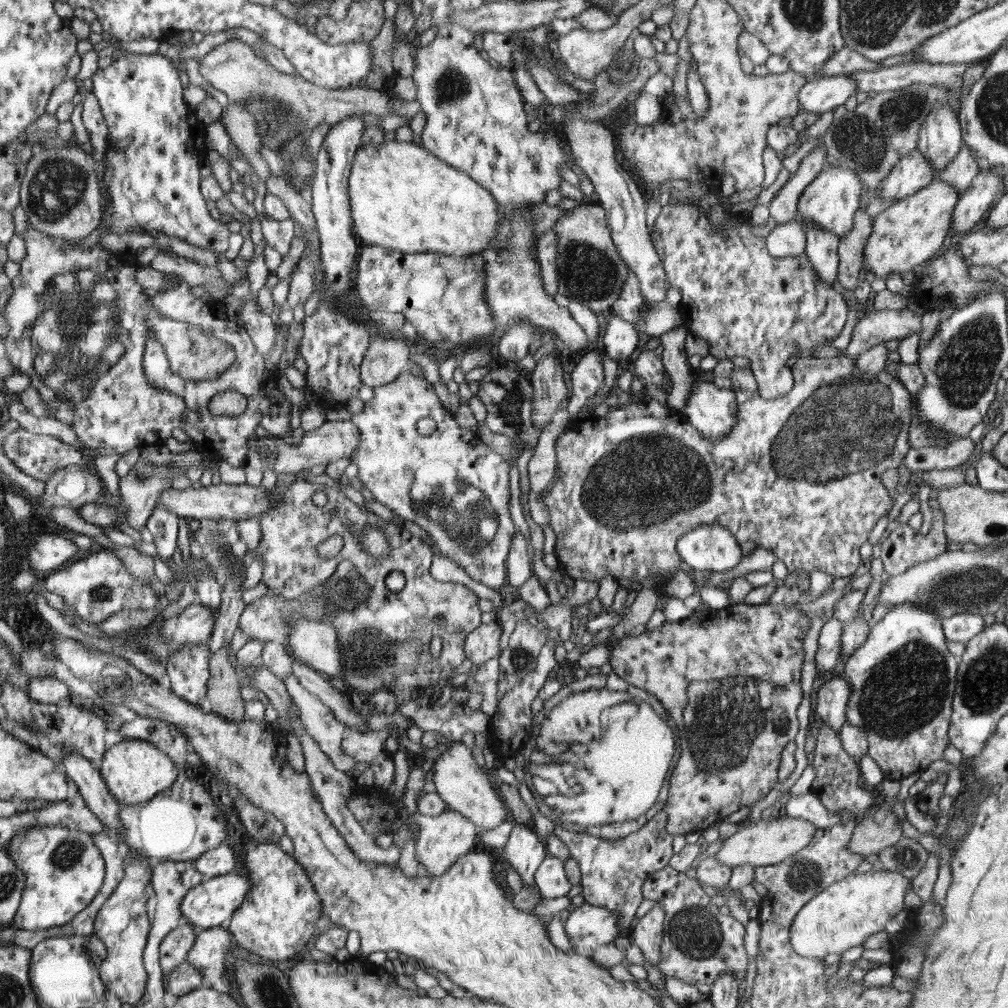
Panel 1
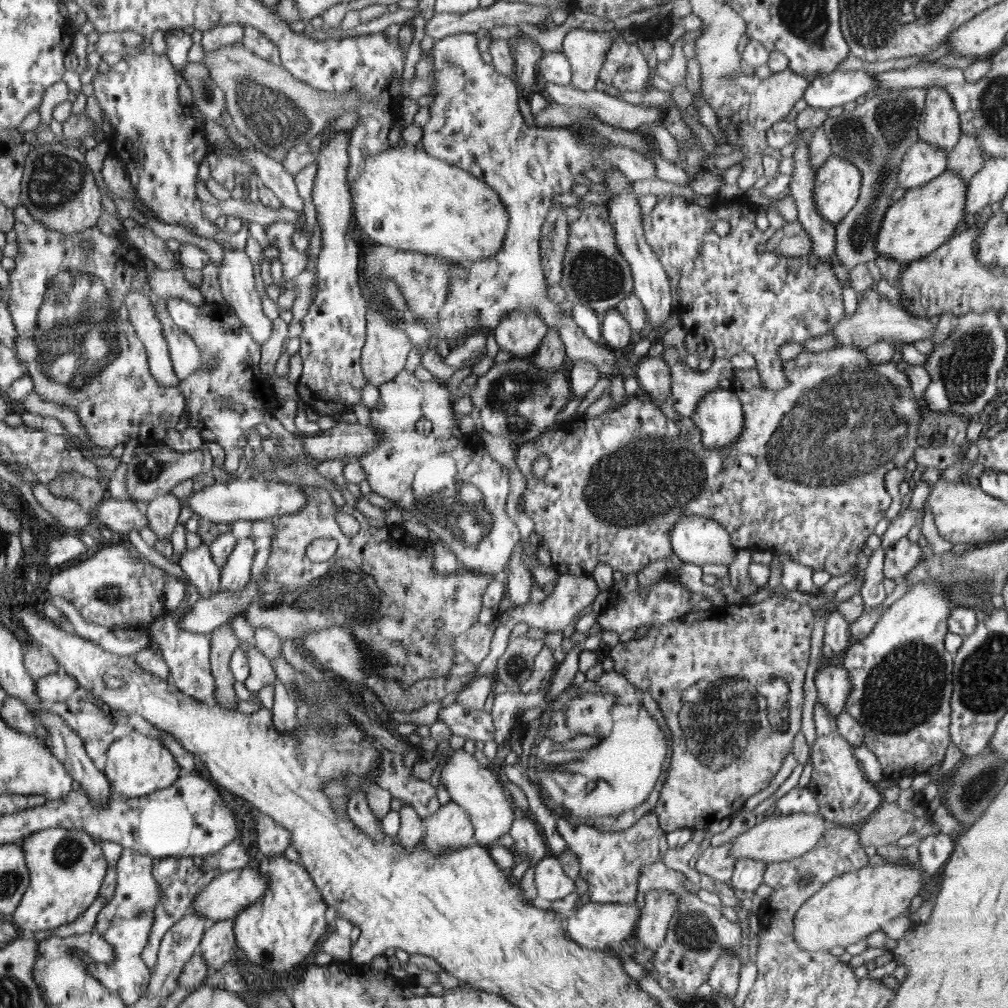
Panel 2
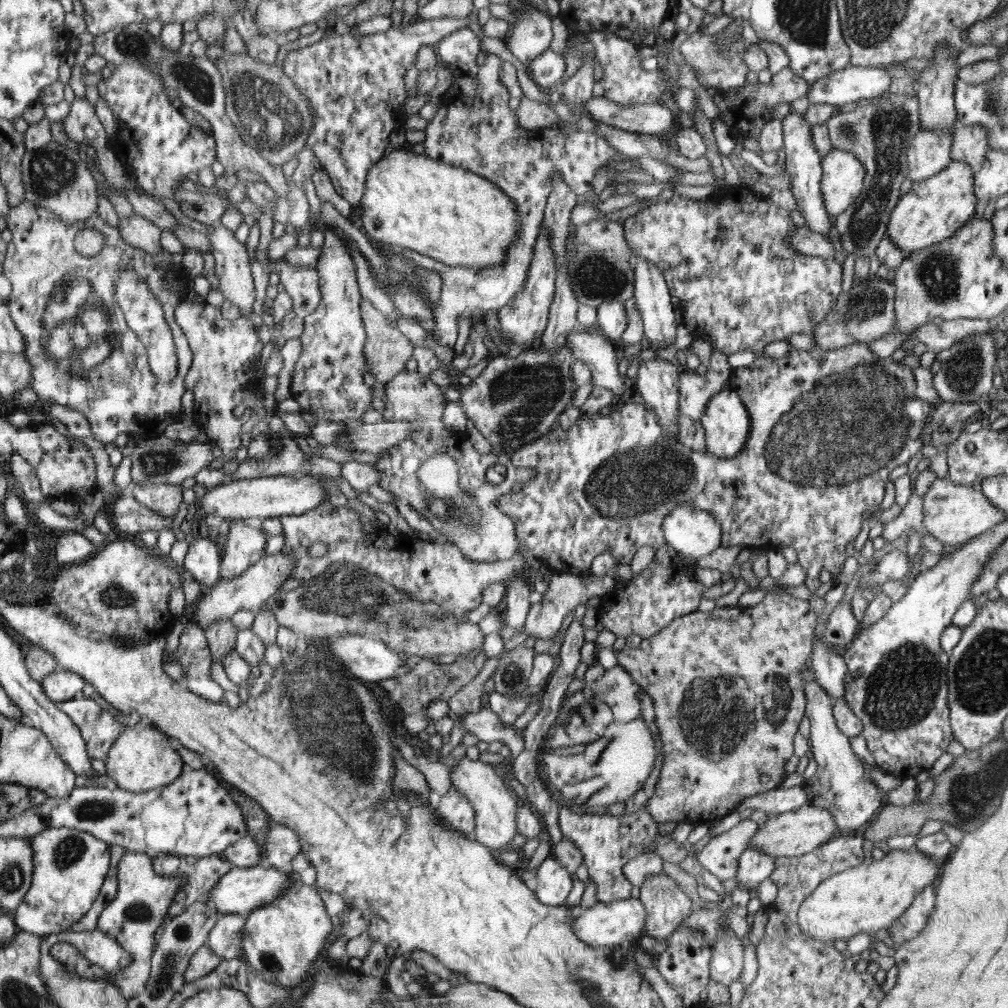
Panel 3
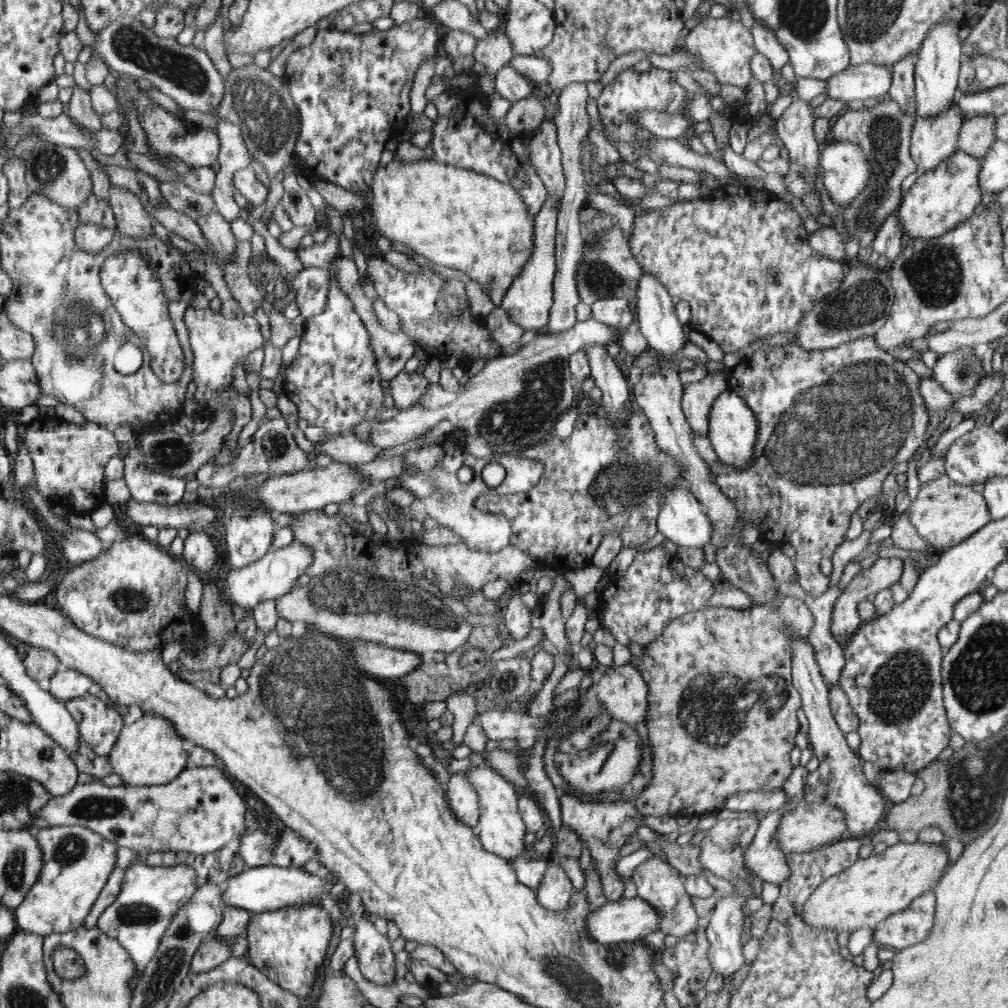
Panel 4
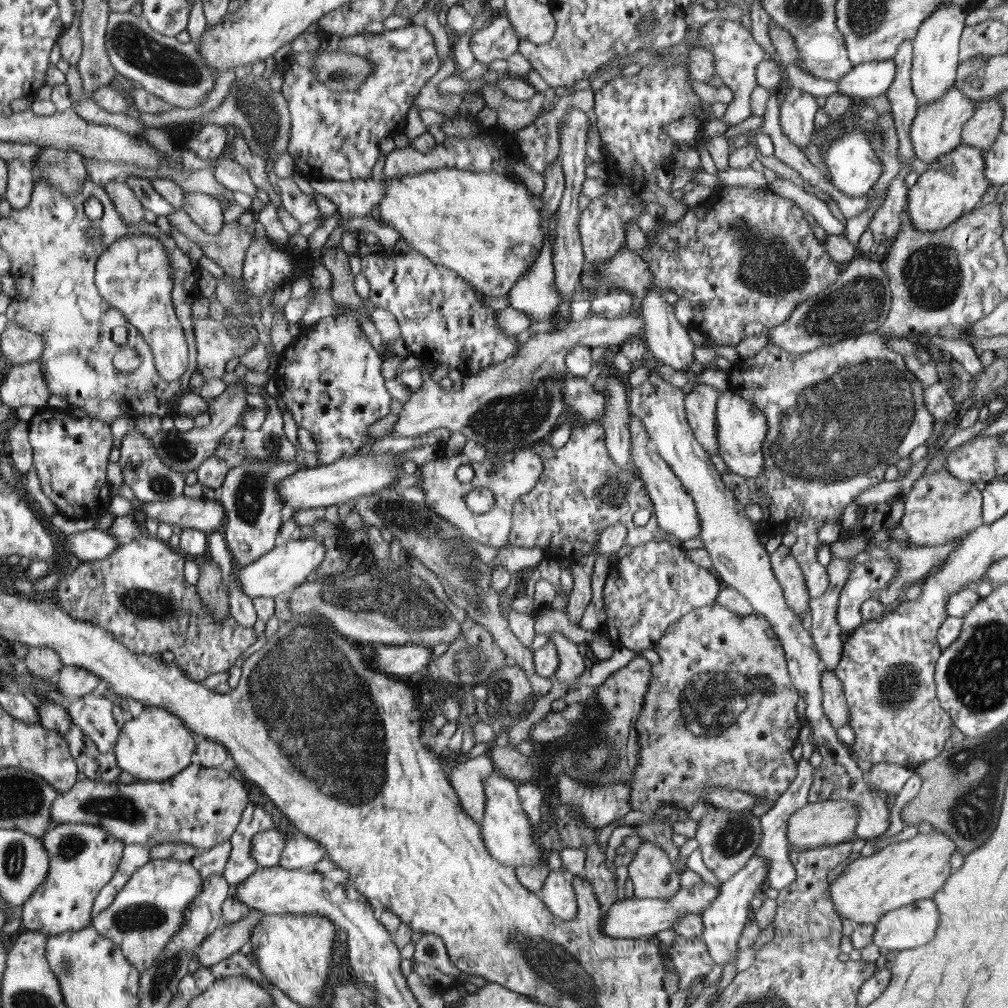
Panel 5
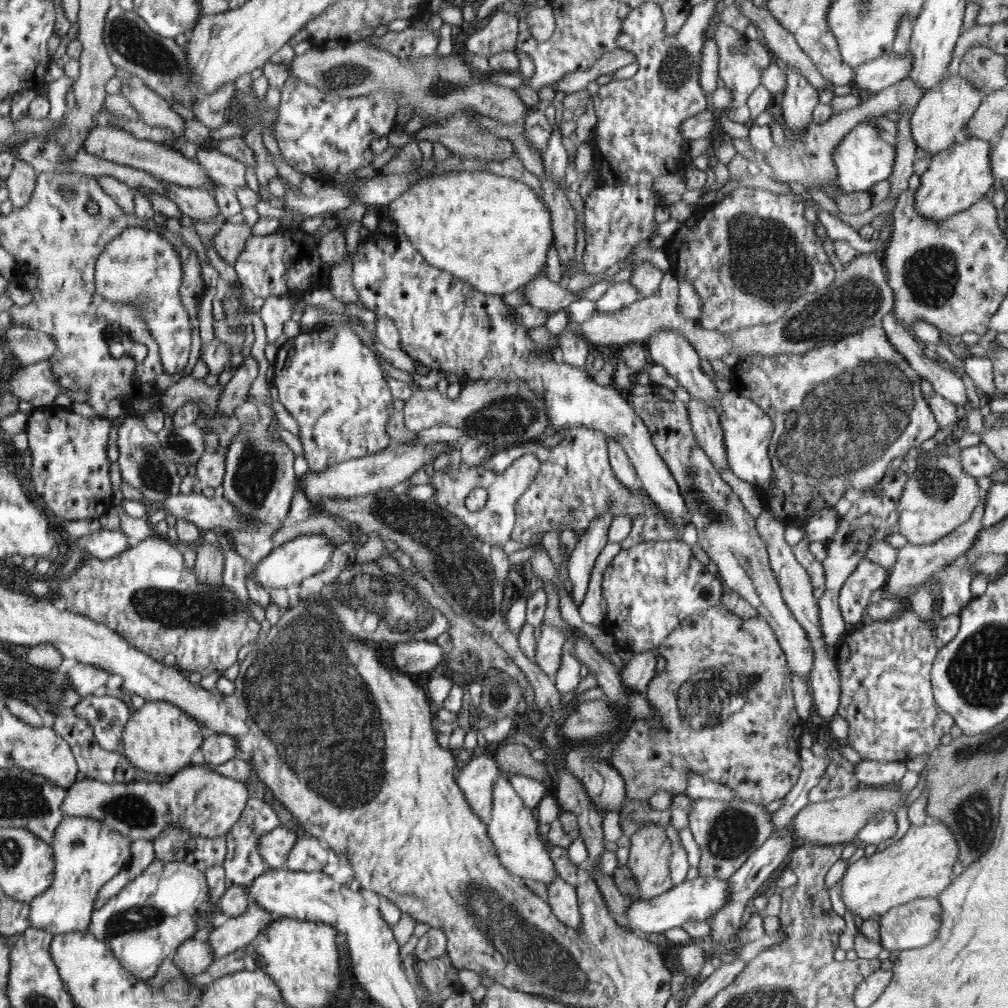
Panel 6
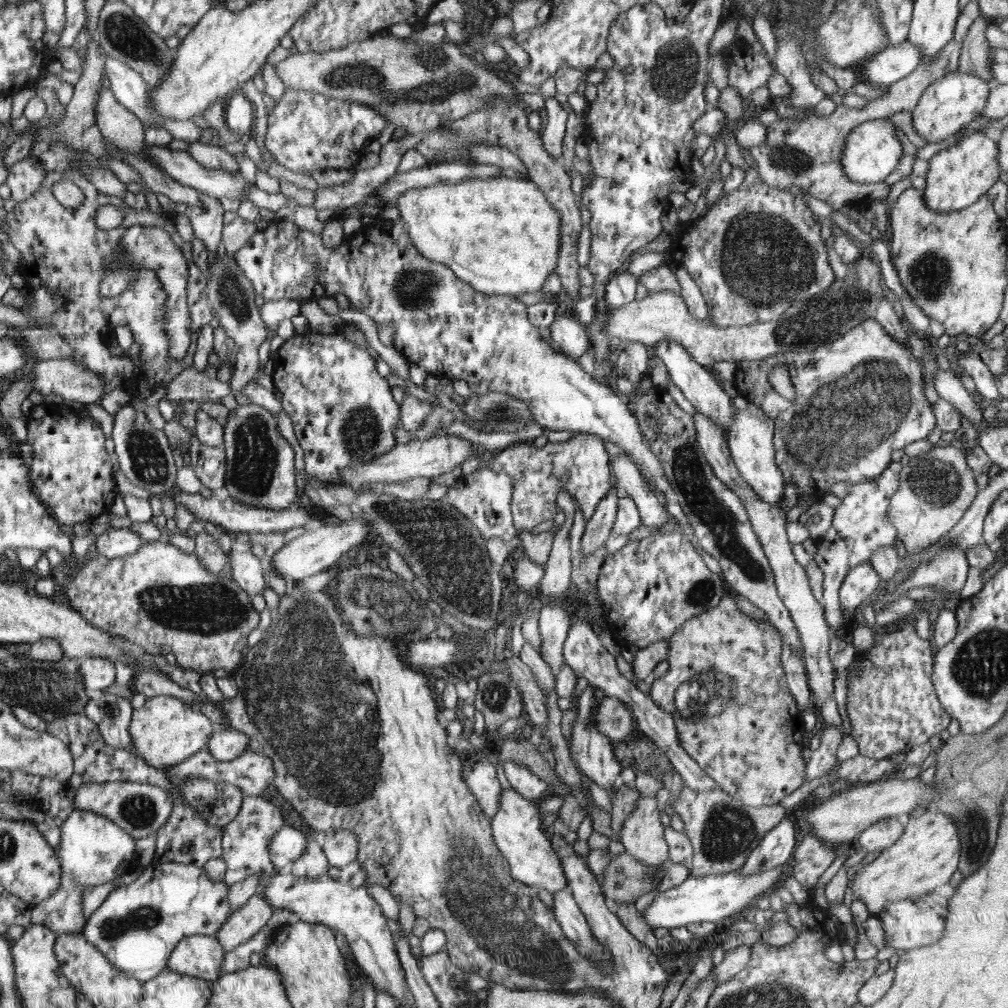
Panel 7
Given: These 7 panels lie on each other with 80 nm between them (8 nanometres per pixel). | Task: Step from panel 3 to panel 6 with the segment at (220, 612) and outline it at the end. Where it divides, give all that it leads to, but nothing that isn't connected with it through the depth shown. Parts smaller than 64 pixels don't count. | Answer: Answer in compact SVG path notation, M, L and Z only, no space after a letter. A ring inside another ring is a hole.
M300 534L294 540L282 544L254 565L251 570L254 580L269 590L269 588L287 588L295 584L300 585L304 578L318 575L318 572L327 568L332 553L336 549L336 545L333 545L326 537L325 534Z

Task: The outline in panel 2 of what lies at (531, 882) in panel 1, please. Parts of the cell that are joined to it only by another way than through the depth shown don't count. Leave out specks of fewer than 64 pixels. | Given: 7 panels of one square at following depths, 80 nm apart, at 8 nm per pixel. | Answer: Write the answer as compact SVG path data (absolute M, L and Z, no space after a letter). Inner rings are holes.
M517 814L513 821L513 829L509 830L510 836L515 840L511 850L517 862L529 856L531 865L538 864L545 857L547 844L538 829L538 823L530 814Z

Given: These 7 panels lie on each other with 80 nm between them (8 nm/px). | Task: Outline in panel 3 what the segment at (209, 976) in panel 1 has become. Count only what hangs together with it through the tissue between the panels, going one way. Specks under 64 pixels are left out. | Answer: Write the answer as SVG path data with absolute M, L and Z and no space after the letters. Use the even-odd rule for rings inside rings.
M238 913L221 915L209 932L206 945L221 960L239 957L243 952L241 932L246 919L244 915Z

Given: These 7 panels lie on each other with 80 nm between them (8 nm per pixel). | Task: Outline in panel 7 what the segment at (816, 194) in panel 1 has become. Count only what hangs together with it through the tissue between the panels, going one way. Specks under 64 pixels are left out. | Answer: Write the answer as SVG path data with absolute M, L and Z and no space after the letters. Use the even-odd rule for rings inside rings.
M886 118L863 122L854 127L847 136L841 163L846 174L859 183L877 183L884 179L898 166L902 154L902 144L896 135L894 123Z

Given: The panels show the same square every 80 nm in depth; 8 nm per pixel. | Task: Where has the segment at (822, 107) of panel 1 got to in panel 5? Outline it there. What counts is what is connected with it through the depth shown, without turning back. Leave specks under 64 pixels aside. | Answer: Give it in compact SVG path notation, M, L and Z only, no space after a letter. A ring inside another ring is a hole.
M895 60L884 62L866 62L854 66L838 82L836 94L846 95L855 101L886 94L896 76Z

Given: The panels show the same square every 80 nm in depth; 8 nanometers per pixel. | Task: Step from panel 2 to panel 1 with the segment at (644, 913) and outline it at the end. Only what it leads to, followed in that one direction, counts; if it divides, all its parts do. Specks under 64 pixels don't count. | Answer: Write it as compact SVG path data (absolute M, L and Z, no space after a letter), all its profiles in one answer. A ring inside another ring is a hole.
M656 901L647 914L639 918L631 930L632 943L637 944L648 962L658 966L663 943L663 924L666 913L663 904Z

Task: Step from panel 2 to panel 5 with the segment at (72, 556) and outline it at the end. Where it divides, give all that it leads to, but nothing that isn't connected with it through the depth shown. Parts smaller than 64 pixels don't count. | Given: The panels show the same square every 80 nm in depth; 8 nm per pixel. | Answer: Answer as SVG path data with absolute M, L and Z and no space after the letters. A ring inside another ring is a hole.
M87 529L66 537L71 552L82 562L102 560L119 546L116 536L96 529Z

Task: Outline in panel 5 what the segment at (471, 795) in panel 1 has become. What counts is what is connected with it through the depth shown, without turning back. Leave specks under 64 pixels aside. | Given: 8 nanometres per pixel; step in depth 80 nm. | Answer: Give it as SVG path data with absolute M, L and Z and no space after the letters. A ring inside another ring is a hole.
M495 772L484 779L484 792L486 792L486 811L484 811L484 819L480 826L482 836L493 857L507 867L515 868L535 866L544 862L540 848L532 838L532 824L525 810L522 810L517 783Z

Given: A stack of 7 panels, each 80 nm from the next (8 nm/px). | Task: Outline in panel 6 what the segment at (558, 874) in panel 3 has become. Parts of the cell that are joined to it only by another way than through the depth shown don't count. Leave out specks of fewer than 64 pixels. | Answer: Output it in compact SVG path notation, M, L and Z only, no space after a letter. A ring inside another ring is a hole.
M559 876L546 889L546 902L553 907L557 918L566 926L578 927L581 925L581 914L578 911L577 892L568 882Z

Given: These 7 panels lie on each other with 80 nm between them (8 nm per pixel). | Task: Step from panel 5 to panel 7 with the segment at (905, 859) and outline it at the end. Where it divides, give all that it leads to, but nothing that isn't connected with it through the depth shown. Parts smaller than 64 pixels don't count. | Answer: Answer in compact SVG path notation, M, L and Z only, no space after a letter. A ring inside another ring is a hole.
M929 809L920 818L911 818L896 844L859 870L852 881L853 895L866 903L870 916L876 916L886 903L932 894L938 886L948 884L959 868L960 849L954 818Z

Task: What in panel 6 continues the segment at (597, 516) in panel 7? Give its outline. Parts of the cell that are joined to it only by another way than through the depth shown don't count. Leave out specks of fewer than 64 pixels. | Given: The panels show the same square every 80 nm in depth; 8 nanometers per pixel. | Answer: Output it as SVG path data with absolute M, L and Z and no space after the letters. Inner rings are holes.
M602 513L588 528L588 532L578 540L576 549L569 556L569 586L574 603L580 606L591 577L595 560L607 544L606 536L613 521L612 513Z

